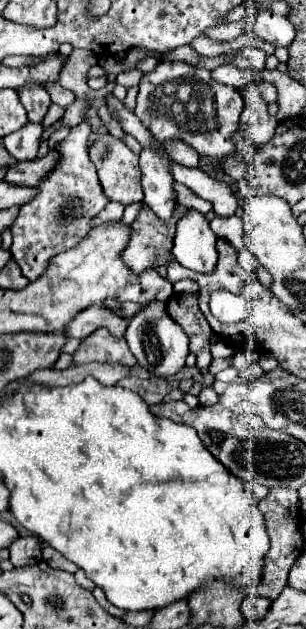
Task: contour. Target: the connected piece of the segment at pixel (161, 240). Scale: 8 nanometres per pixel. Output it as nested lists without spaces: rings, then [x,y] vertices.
[[[144,206],[144,210],[136,216],[132,222],[132,240],[122,254],[126,266],[132,268],[134,274],[146,270],[148,266],[158,268],[168,262],[176,220],[184,214],[184,210],[186,208],[178,206],[168,222],[162,222],[148,206]]]

